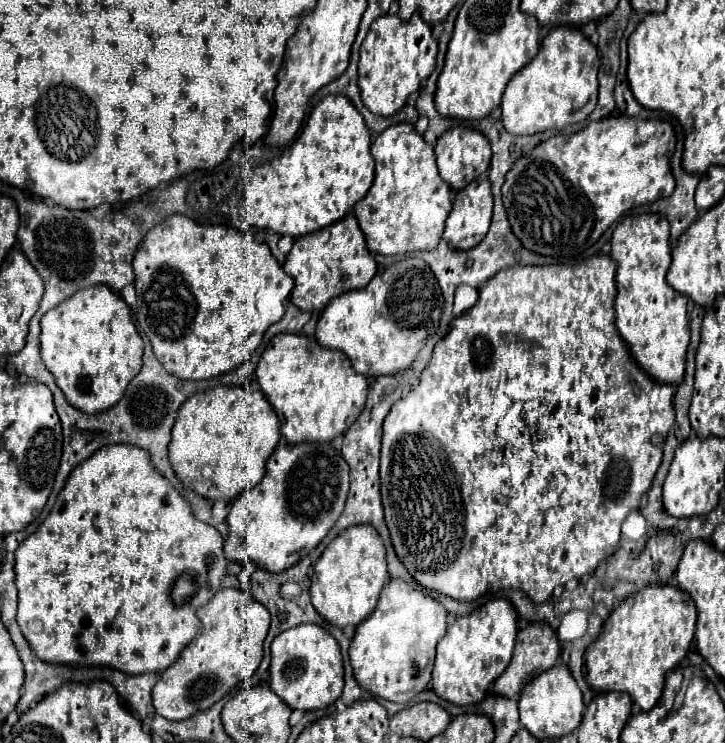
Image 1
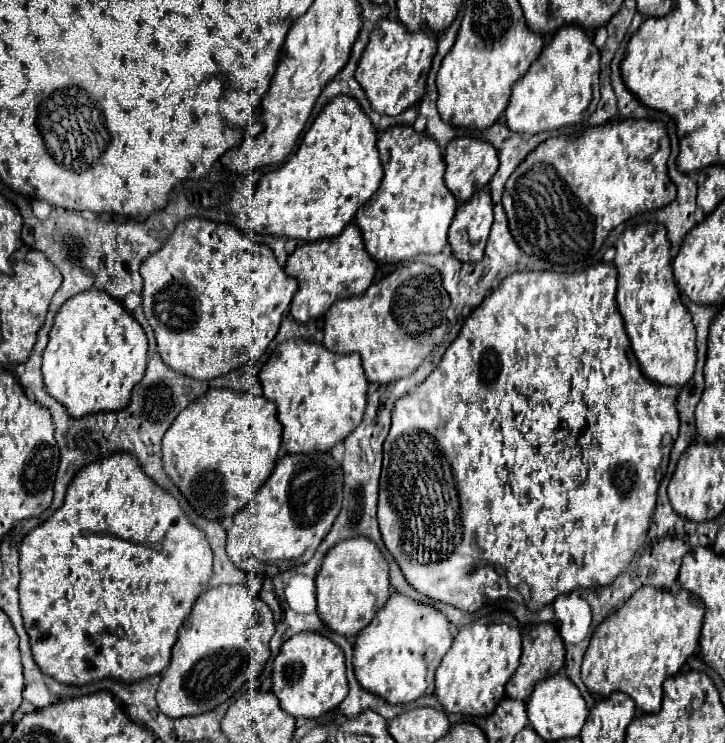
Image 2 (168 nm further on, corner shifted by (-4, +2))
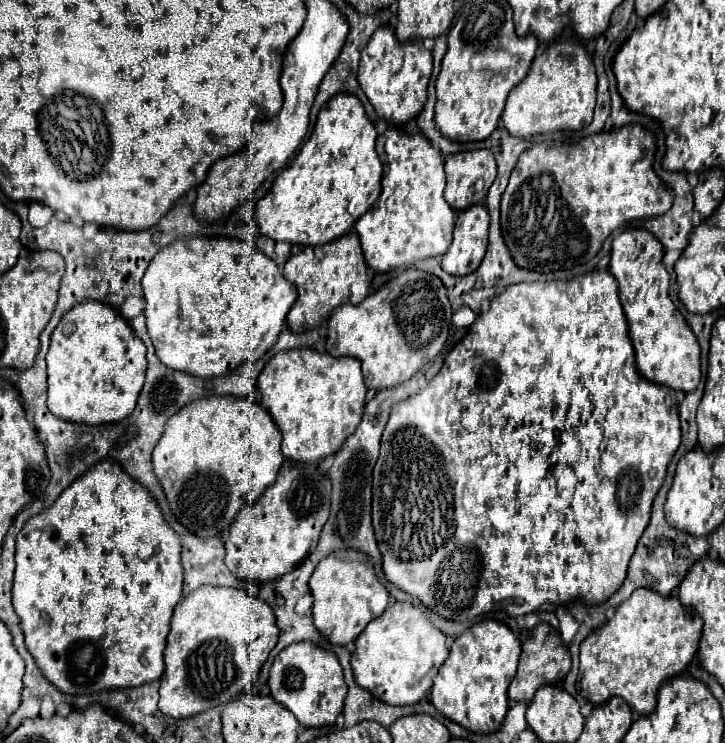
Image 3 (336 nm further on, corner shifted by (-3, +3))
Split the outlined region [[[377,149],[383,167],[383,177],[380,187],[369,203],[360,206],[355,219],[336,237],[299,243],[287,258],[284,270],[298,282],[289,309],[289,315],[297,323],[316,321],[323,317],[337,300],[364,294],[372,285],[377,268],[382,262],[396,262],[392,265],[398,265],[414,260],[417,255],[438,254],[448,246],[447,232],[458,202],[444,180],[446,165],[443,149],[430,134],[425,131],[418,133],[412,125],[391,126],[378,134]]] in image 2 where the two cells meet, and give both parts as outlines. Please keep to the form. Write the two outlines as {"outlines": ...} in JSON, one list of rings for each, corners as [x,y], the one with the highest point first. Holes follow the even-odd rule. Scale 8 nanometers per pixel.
{"outlines":[[[[412,125],[391,126],[378,134],[377,149],[383,167],[382,181],[369,203],[356,211],[354,219],[362,233],[366,251],[380,265],[382,262],[396,262],[392,265],[398,265],[414,260],[417,255],[443,252],[448,246],[447,232],[458,205],[444,180],[446,165],[443,149],[430,134],[425,131],[418,133]]],[[[355,220],[336,237],[299,243],[284,267],[286,273],[298,282],[289,315],[297,323],[320,319],[337,300],[364,294],[372,285],[378,267],[378,262],[372,259],[364,247],[362,233]]]]}

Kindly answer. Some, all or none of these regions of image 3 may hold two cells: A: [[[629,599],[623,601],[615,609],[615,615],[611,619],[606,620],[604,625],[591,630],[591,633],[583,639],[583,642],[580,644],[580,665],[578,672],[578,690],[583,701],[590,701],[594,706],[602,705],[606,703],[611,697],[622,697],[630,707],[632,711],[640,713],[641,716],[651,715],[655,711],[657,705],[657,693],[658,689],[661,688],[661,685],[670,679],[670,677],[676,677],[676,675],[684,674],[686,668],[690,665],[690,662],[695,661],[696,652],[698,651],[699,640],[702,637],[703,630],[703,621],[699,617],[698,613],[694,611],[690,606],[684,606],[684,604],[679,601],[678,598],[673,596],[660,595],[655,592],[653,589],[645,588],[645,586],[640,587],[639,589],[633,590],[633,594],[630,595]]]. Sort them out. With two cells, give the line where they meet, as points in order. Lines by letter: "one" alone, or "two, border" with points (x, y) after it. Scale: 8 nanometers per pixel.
A: one

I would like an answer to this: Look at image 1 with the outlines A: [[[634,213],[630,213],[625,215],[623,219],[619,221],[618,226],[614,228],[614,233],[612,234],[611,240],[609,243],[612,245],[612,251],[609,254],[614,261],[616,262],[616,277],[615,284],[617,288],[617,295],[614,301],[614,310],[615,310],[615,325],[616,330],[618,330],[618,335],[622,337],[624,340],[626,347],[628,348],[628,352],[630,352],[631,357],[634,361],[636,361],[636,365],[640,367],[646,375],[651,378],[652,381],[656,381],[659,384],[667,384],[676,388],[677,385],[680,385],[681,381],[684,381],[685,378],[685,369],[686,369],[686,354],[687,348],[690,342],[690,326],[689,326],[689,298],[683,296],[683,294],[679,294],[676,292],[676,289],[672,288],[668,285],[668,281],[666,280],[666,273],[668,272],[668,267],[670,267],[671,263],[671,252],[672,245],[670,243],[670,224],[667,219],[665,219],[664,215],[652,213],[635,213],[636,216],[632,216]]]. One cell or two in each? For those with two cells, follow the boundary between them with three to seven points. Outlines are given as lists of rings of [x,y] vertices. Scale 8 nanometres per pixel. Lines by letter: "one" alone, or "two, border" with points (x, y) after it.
A: one

